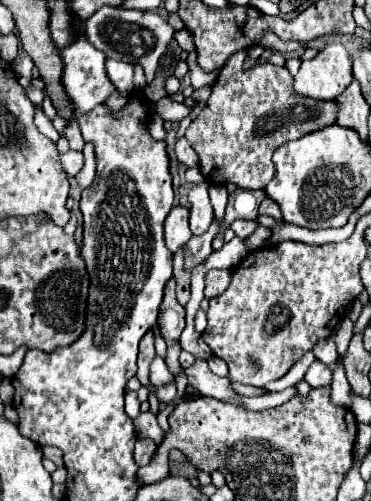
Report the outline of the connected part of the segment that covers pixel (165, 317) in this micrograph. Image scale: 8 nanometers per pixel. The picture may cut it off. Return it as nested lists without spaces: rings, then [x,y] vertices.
[[[170,279],[164,291],[164,301],[160,305],[160,317],[158,317],[158,329],[168,345],[168,369],[172,375],[176,375],[176,369],[180,367],[178,355],[182,351],[180,347],[180,333],[184,329],[184,307],[176,299],[176,287],[174,281]]]

